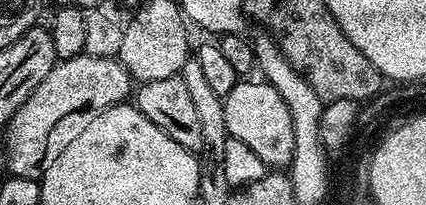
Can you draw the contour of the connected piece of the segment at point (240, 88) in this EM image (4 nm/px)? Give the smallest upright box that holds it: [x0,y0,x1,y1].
[223,79,294,168]

